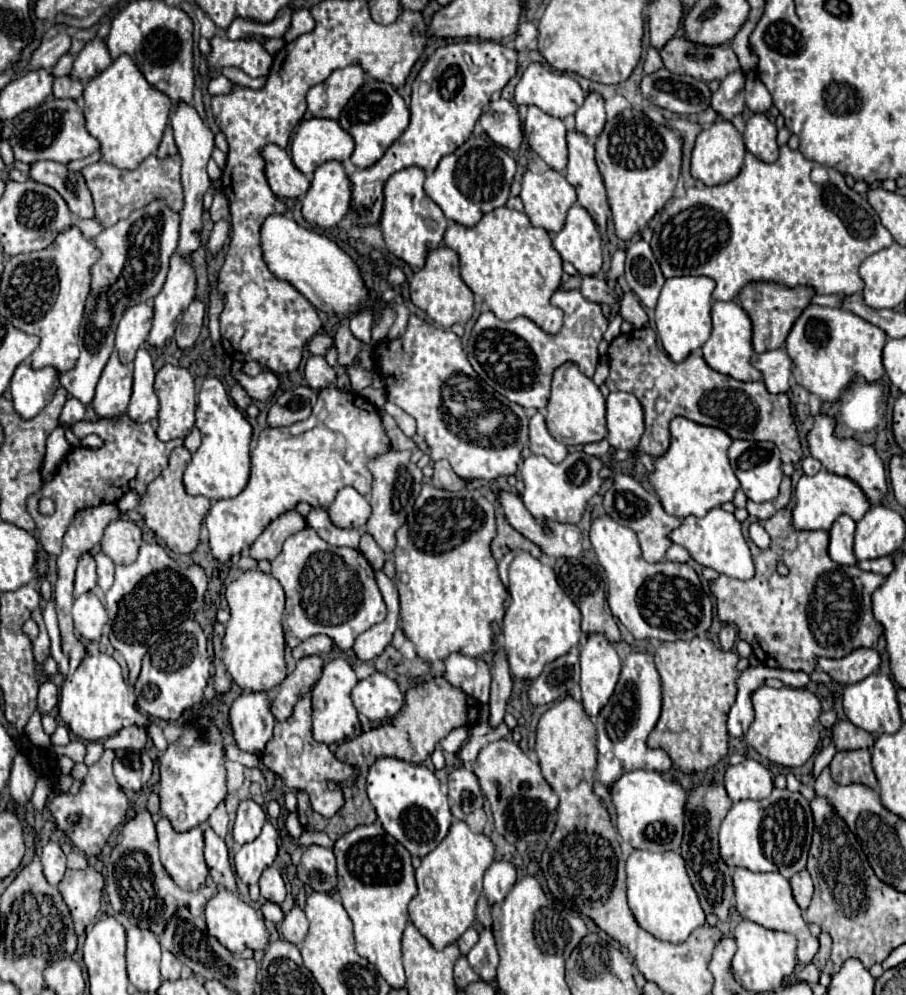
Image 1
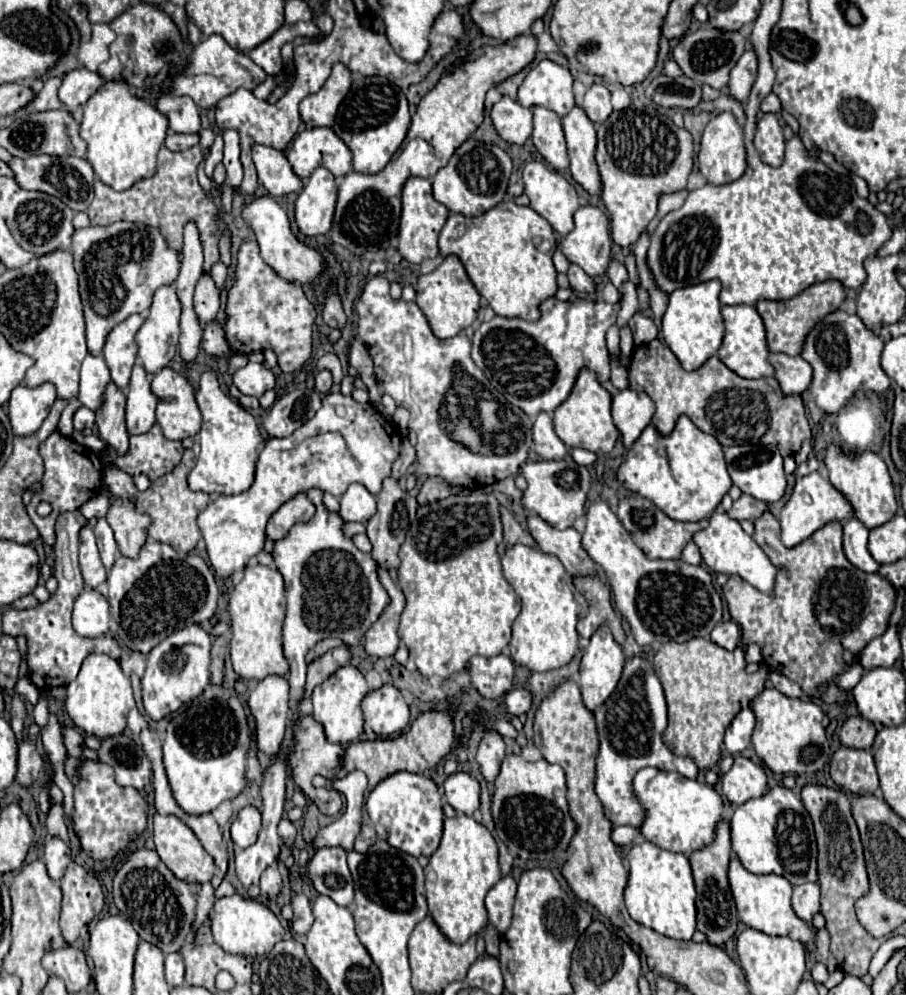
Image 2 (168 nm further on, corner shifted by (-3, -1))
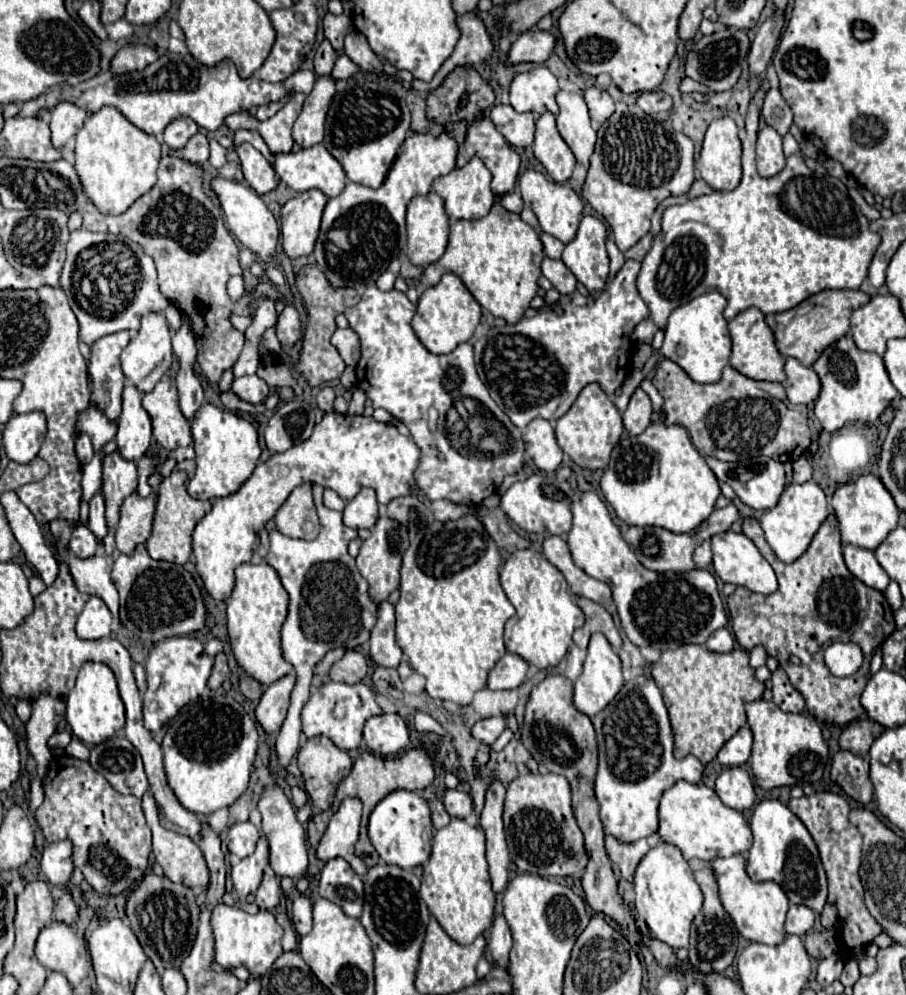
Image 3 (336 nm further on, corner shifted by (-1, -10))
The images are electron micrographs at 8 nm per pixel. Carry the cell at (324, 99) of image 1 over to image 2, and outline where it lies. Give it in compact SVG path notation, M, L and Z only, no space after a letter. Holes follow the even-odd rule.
M342 62L334 64L334 66L332 66L332 74L330 74L330 78L324 82L324 86L322 86L318 92L306 96L306 98L300 102L300 116L302 116L304 124L306 124L306 126L310 126L310 124L312 124L312 126L332 126L332 124L334 124L334 118L336 118L336 112L338 112L338 106L340 106L342 98L350 92L350 86L352 86L352 72L350 72Z

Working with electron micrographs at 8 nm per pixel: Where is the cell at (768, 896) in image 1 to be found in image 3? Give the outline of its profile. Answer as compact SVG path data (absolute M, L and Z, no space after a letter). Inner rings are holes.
M732 855L728 859L712 859L710 869L714 871L714 877L718 881L720 889L720 901L726 913L732 917L738 933L756 943L766 945L778 945L784 941L784 919L788 911L788 897L784 891L772 883L772 881L752 881L746 873L746 861L740 859L740 855Z

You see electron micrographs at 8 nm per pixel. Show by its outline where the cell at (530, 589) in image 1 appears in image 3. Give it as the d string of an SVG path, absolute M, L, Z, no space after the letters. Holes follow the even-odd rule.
M520 549L500 569L500 583L516 607L516 615L506 621L504 629L506 649L540 669L558 665L572 643L574 629L584 625L584 613L574 603L564 575L536 549Z

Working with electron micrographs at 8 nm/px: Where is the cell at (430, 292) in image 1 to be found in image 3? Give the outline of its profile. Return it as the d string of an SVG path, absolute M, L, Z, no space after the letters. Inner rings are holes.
M446 273L442 275L440 283L426 289L418 301L418 309L416 315L412 319L412 329L416 333L416 337L420 339L420 343L434 355L444 355L454 351L460 343L466 343L482 317L482 309L478 305L478 301L470 295L470 291L464 287L464 283L460 281L460 277L456 277L454 273Z

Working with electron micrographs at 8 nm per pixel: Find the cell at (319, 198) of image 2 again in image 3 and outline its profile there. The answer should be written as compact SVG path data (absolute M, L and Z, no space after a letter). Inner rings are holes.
M310 189L294 195L280 209L280 235L282 251L290 259L308 257L314 249L322 211L326 207L326 195L318 189Z

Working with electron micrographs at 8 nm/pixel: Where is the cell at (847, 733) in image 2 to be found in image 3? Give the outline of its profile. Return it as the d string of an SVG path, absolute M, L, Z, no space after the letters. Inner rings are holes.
M860 719L860 721L854 721L850 723L838 743L842 749L848 749L852 751L854 755L860 755L860 757L868 757L868 749L872 745L872 741L884 731L884 727L872 719Z

